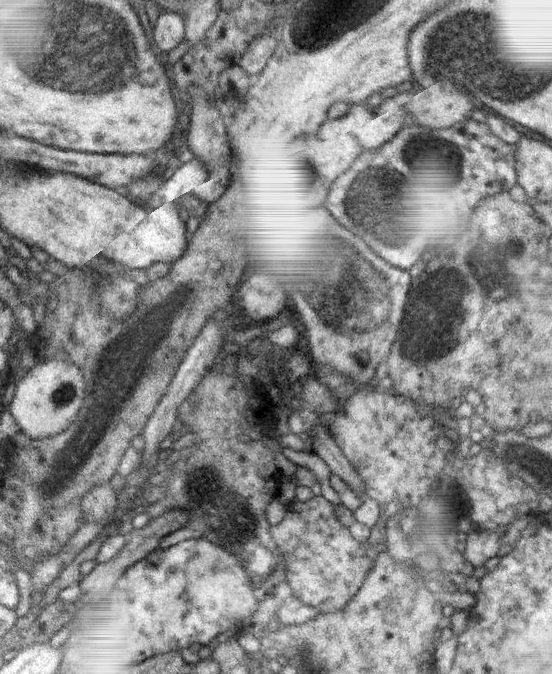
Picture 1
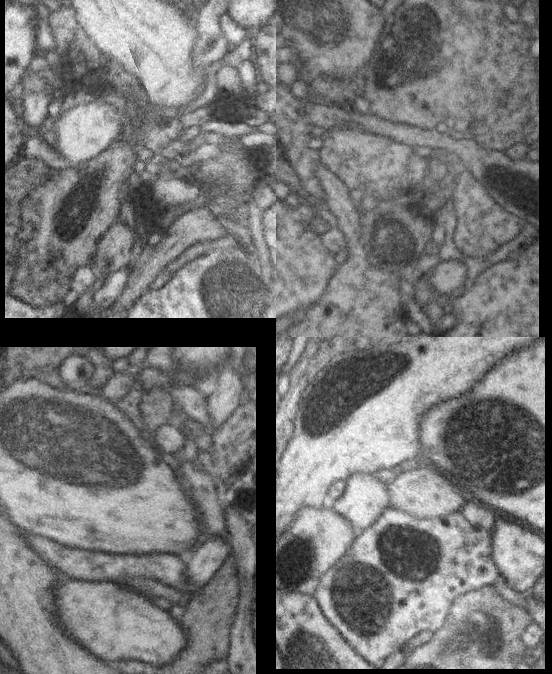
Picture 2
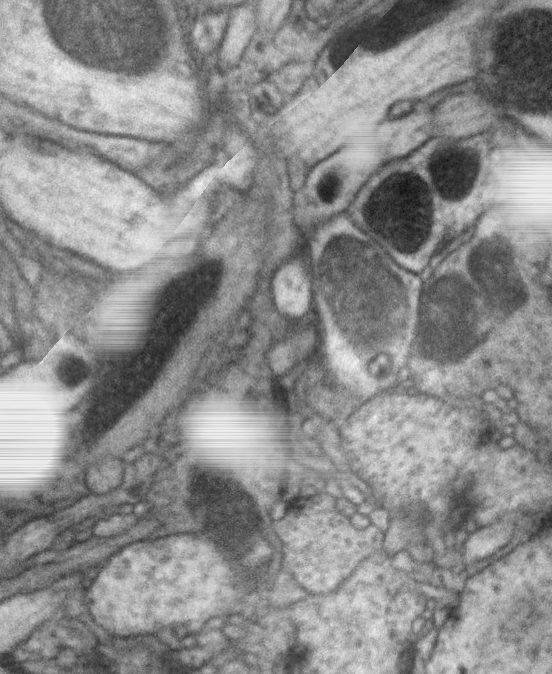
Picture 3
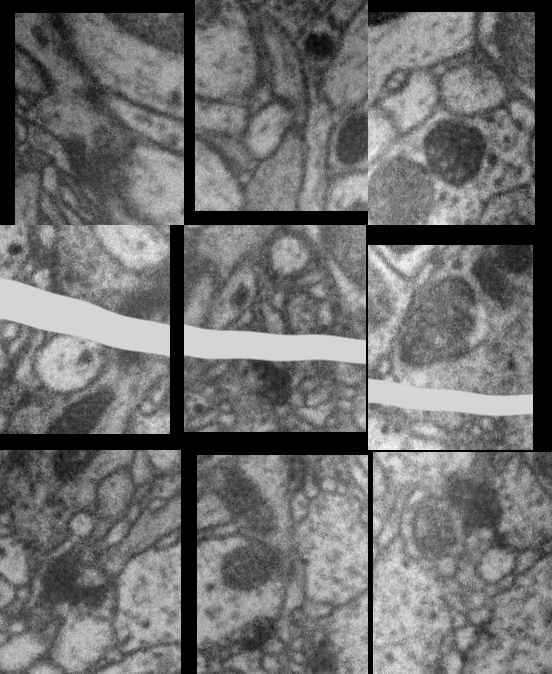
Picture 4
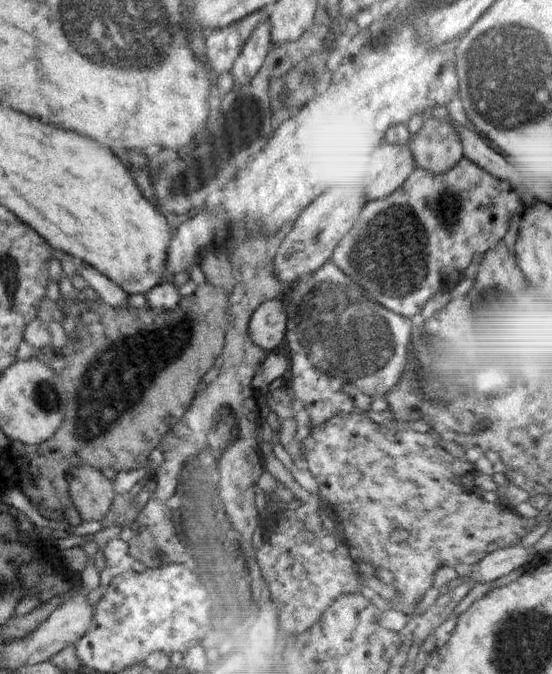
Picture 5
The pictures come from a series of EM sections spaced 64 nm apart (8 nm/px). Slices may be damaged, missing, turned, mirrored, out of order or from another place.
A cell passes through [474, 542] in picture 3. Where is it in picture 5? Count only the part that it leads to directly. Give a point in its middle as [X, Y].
[499, 563]

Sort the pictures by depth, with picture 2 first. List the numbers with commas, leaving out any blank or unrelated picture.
2, 4, 1, 3, 5

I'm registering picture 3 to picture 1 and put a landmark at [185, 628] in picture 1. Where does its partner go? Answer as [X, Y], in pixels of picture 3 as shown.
[172, 615]

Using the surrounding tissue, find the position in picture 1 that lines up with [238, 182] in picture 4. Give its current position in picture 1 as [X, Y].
[190, 222]

